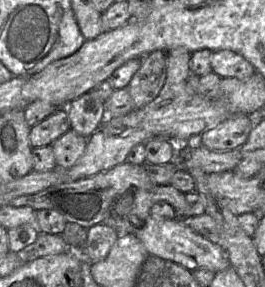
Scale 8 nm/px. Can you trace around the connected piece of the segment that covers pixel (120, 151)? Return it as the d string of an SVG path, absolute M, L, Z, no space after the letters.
M134 128L126 129L118 136L107 136L97 130L88 138L84 154L65 173L73 182L107 171L126 162L134 146L145 144L153 138L150 132Z

